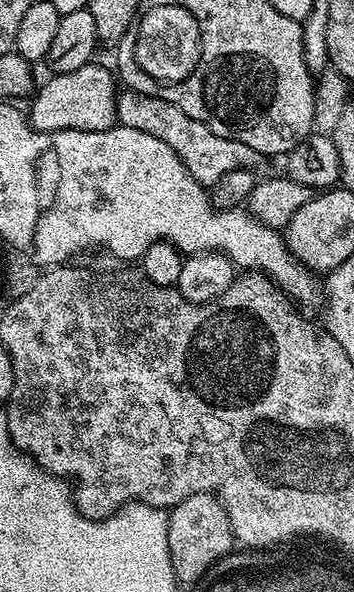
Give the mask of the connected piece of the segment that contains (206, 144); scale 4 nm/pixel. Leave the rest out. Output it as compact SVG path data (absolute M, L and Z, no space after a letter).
M123 88L118 95L118 124L124 127L132 127L136 131L148 131L148 135L156 135L156 139L164 139L176 155L188 167L192 179L196 179L201 185L207 187L214 185L220 175L237 169L257 170L258 164L264 161L263 154L252 151L244 143L236 143L236 139L224 139L216 135L204 123L184 115L180 107L168 103L160 95L144 95L134 89Z

